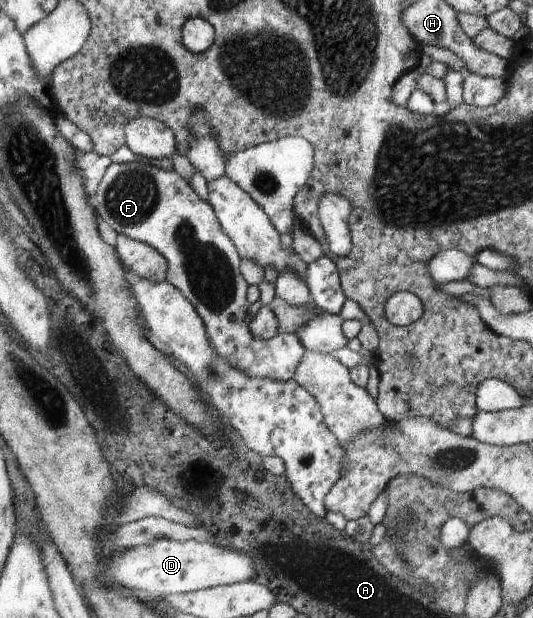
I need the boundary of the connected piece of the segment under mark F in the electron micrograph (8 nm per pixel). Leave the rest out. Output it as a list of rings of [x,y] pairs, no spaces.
[[[112,162],[91,202],[102,222],[120,235],[154,247],[166,259],[166,281],[178,289],[200,315],[208,341],[220,359],[250,379],[294,379],[305,350],[300,339],[294,333],[287,333],[264,341],[250,333],[248,307],[251,303],[246,299],[249,285],[239,270],[238,250],[222,231],[212,206],[200,199],[176,170],[158,169],[146,163]]]

